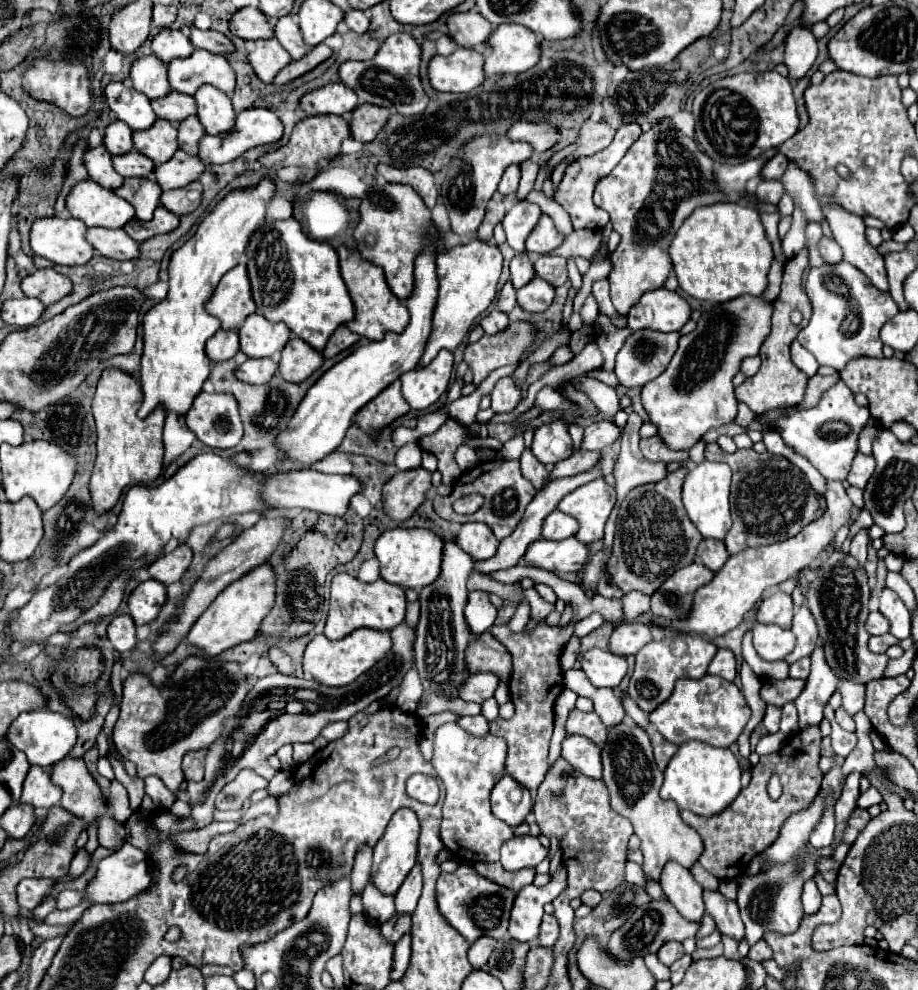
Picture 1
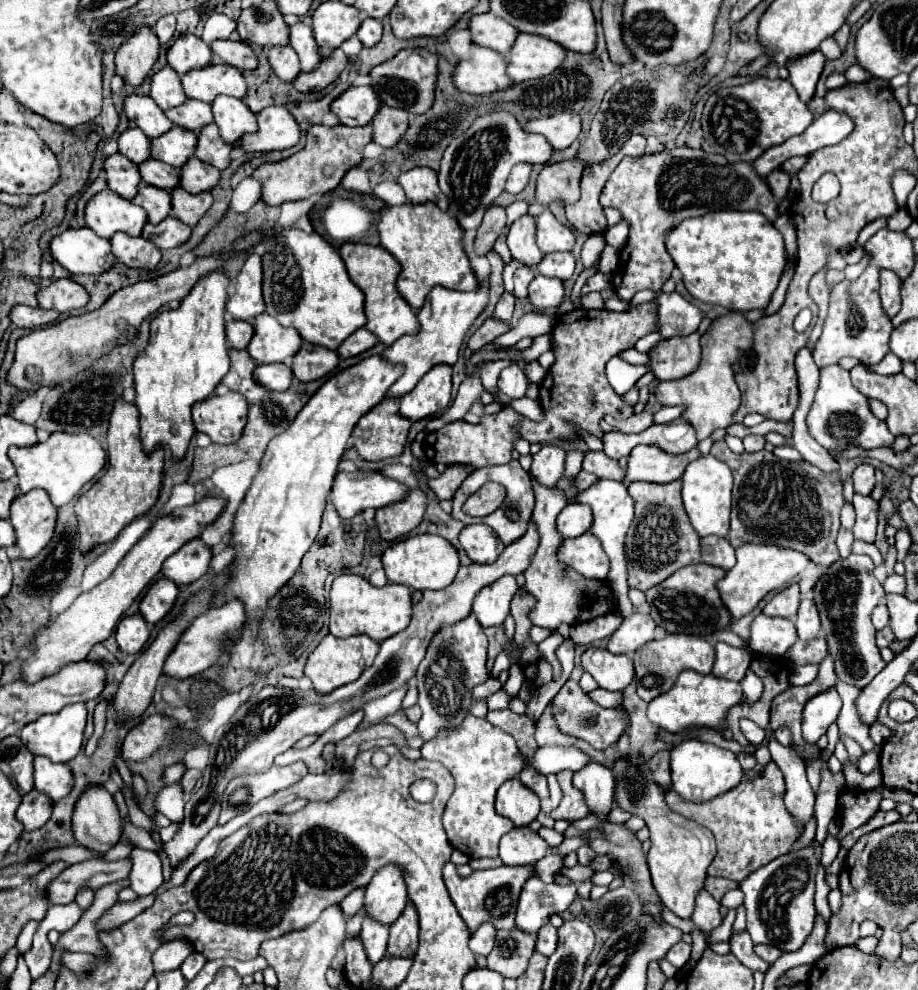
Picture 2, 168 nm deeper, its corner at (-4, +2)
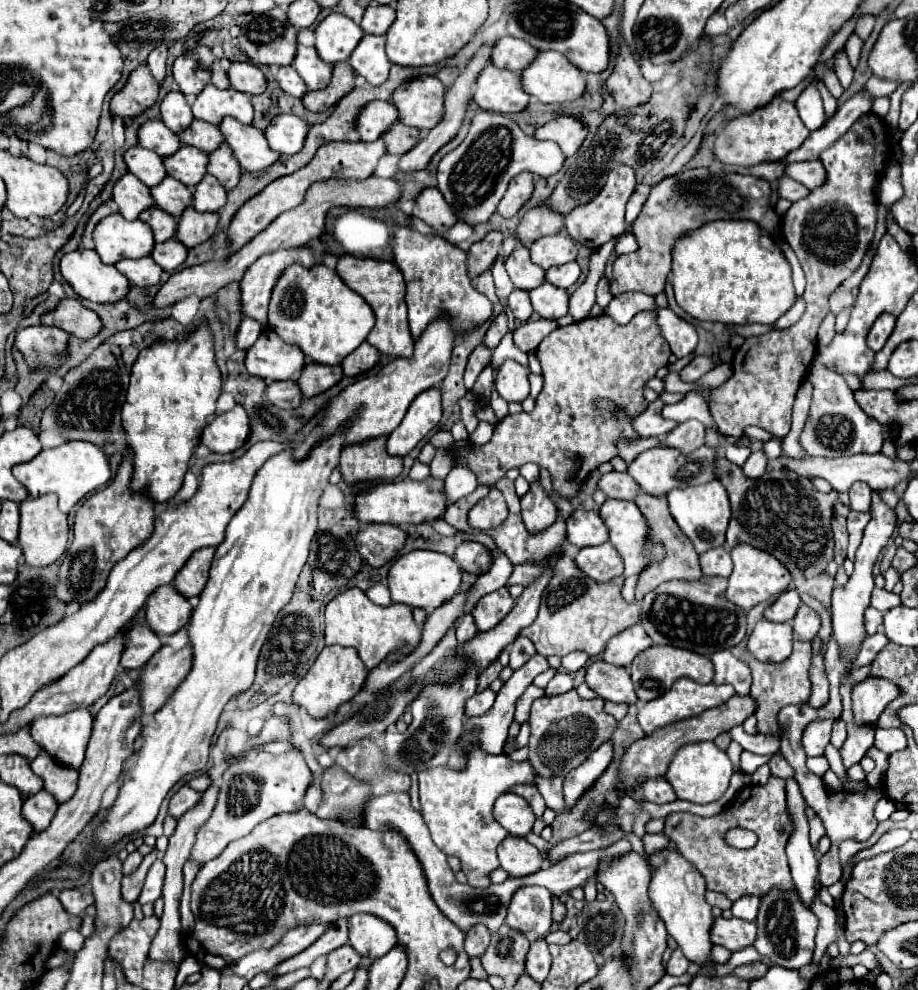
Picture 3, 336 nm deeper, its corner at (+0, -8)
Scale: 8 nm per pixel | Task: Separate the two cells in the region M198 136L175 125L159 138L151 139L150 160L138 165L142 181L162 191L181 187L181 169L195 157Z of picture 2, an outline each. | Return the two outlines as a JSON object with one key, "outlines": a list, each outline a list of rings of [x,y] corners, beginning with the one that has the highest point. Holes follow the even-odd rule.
{"outlines":[[[[175,125],[159,138],[151,139],[151,157],[173,168],[182,169],[195,157],[198,136],[199,134]]],[[[150,157],[145,163],[138,165],[142,181],[150,187],[160,188],[162,191],[173,191],[181,187],[181,169],[173,168],[161,160]]]]}

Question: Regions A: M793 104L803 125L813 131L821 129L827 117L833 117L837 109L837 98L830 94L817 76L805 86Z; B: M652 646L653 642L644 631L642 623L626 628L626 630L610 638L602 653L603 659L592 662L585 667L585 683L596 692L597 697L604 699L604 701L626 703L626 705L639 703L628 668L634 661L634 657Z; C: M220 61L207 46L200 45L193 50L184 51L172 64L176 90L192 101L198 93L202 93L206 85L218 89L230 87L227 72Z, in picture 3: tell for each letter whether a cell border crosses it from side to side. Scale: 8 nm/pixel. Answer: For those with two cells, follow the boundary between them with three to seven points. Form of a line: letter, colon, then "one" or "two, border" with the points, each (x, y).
A: two, border (818, 77), (817, 88), (821, 95), (824, 113), (827, 116)
B: two, border (602, 659), (615, 665), (627, 668)
C: one

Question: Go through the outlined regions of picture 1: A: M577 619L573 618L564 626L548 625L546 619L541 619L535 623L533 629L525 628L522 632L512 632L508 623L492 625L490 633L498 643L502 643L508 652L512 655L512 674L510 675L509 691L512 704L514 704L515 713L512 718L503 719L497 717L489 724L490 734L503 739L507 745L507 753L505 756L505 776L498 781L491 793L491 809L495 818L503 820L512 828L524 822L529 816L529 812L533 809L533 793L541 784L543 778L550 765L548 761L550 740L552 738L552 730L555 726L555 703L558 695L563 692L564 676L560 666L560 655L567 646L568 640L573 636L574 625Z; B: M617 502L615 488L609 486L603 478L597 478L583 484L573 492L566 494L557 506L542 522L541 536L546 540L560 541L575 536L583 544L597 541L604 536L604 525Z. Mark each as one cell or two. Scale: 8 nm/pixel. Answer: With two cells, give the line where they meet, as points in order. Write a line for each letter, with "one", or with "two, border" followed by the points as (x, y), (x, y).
A: two, border (505, 775), (510, 775), (533, 792)
B: two, border (557, 509), (569, 514), (577, 522), (578, 526), (575, 535)

